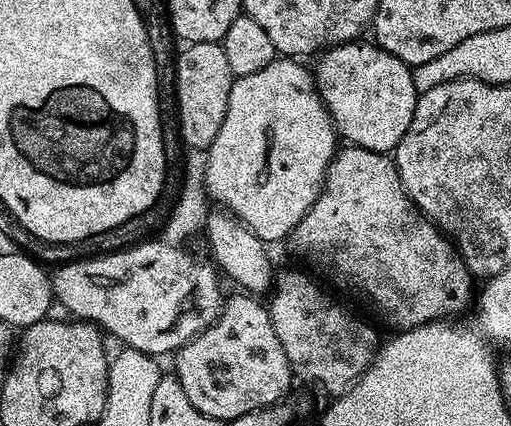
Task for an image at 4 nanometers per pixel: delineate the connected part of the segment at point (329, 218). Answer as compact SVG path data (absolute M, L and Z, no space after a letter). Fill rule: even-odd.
M358 145L342 147L335 152L320 195L288 241L304 260L314 261L315 267L327 273L336 284L359 293L394 331L415 329L429 321L457 318L465 314L462 312L469 305L471 308L475 296L471 271L454 248L454 242L416 208L404 191L393 160L385 153L361 149Z

